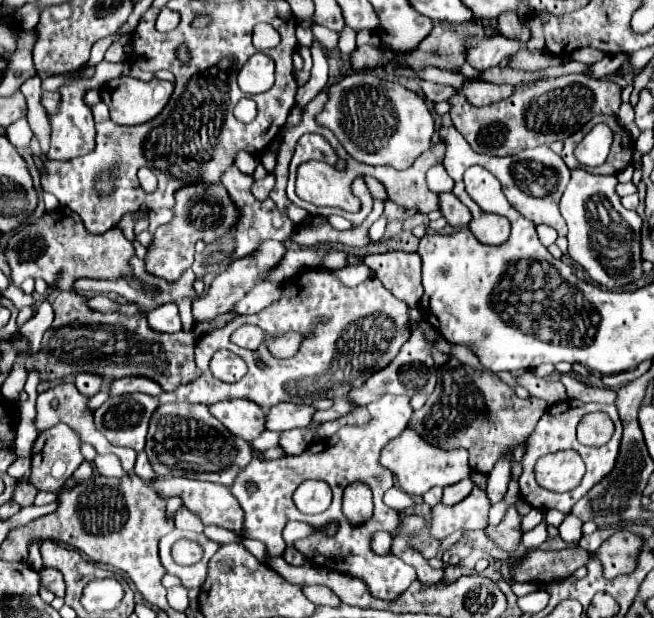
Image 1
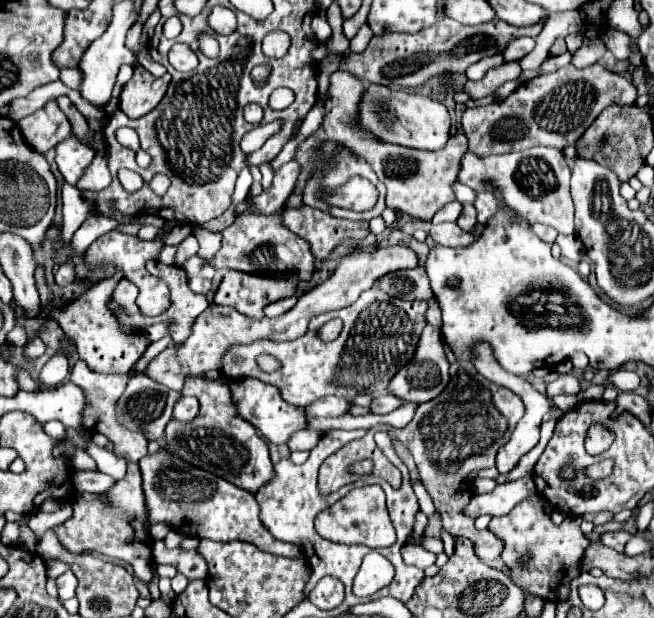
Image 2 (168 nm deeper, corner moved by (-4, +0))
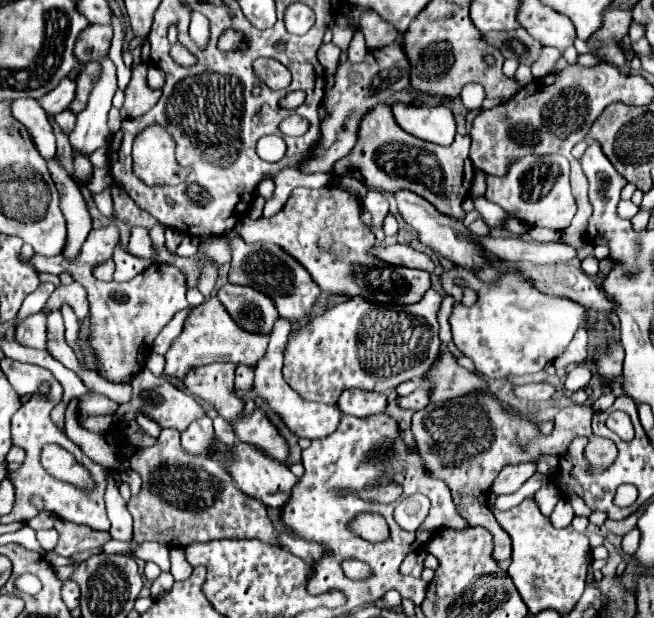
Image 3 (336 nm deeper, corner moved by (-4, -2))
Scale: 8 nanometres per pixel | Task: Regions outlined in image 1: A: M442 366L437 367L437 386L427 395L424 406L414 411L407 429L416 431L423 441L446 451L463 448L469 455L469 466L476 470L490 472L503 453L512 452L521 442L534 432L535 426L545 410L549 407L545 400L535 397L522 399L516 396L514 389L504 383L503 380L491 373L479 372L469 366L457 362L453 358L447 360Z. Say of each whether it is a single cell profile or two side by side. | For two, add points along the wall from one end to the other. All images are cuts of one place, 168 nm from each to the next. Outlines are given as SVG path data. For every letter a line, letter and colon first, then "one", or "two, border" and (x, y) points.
A: one

